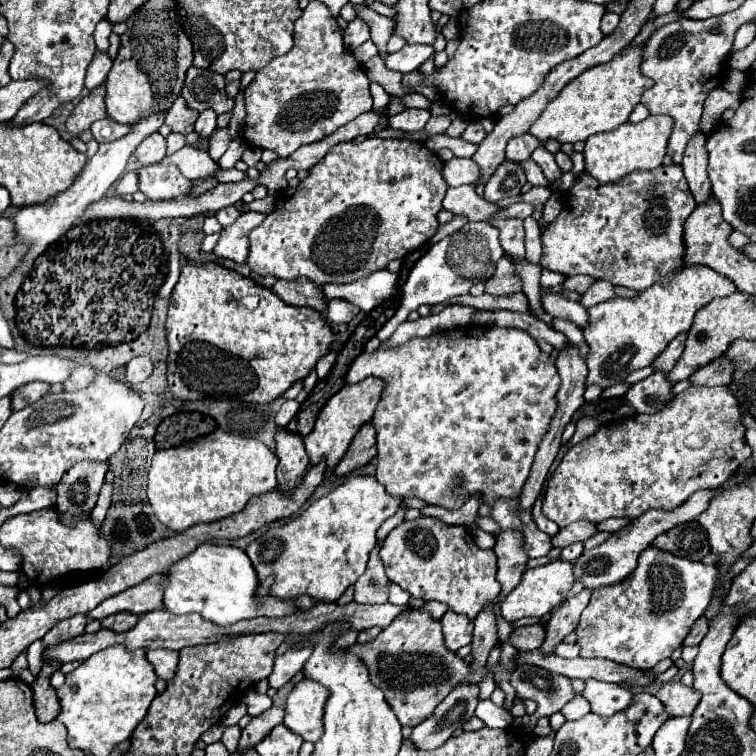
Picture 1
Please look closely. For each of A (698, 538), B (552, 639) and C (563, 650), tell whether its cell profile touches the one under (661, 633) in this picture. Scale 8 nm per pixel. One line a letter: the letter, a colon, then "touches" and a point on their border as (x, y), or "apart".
A: touches (674, 554)
B: touches (582, 611)
C: touches (579, 649)

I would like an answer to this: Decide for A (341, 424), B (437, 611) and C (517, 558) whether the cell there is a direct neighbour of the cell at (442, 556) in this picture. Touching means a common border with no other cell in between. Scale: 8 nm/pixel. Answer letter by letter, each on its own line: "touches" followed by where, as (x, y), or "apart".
A: apart
B: touches (438, 601)
C: touches (496, 573)

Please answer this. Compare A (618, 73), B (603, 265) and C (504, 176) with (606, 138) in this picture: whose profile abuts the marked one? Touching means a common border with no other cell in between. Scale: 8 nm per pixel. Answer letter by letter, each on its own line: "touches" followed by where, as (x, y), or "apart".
A: touches (606, 131)
B: touches (622, 177)
C: apart

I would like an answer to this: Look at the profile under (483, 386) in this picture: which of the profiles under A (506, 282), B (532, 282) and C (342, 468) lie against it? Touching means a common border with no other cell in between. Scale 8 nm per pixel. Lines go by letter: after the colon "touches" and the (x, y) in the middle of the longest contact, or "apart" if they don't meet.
A: apart
B: apart
C: touches (375, 438)

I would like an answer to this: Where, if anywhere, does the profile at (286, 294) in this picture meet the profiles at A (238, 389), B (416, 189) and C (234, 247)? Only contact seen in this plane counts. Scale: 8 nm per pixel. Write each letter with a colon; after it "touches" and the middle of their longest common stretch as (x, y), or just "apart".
A: touches (297, 305)
B: touches (301, 276)
C: apart

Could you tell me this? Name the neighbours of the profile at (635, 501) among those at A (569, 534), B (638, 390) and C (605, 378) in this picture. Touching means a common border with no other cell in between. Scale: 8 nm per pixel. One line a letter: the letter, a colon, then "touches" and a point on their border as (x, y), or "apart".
A: touches (578, 521)
B: touches (657, 410)
C: apart

